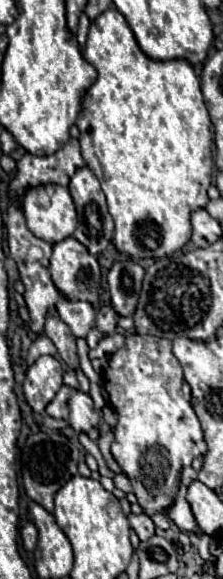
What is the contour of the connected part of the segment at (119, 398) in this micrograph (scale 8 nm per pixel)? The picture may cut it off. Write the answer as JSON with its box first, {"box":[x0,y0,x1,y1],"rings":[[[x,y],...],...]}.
{"box":[104,333,206,515],"rings":[[[130,333],[124,347],[110,357],[104,383],[118,415],[112,457],[132,483],[142,511],[168,515],[180,487],[182,467],[206,453],[200,421],[180,389],[184,373],[172,355],[172,343],[164,337]]]}

